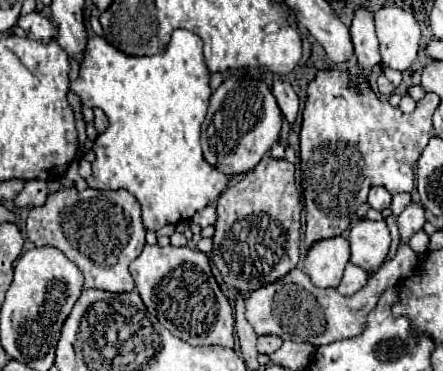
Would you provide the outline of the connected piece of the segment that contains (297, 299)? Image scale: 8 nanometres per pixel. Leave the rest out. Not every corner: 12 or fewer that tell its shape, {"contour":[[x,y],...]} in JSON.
{"contour":[[410,202],[398,254],[354,296],[318,288],[294,268],[246,300],[256,334],[314,346],[358,336],[376,294],[418,256],[426,222]]}

